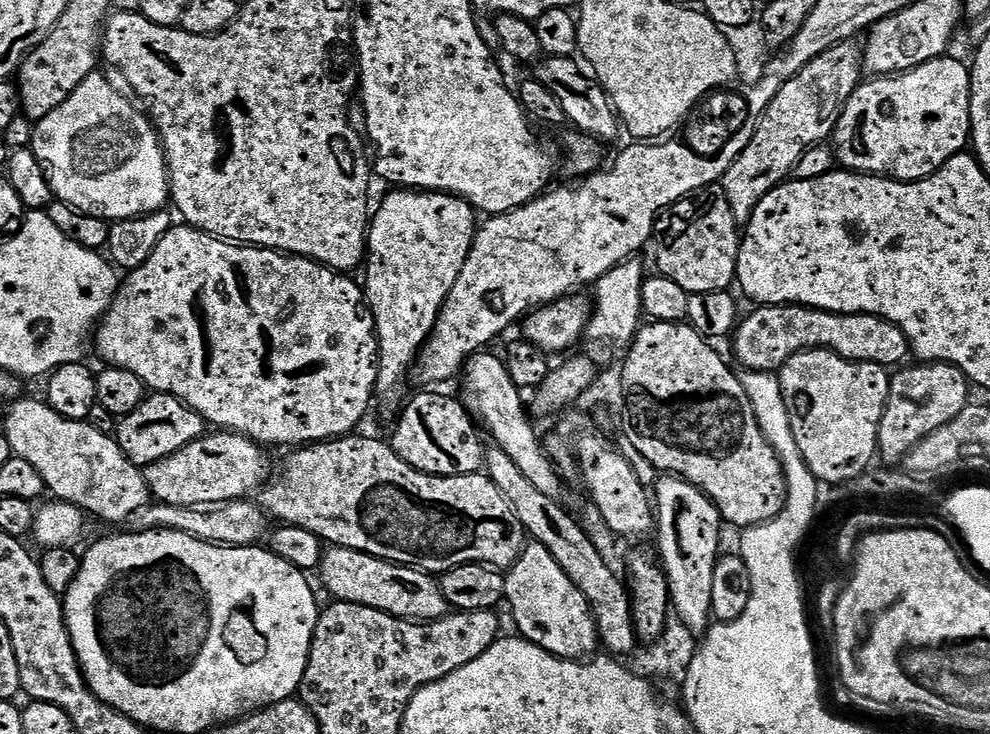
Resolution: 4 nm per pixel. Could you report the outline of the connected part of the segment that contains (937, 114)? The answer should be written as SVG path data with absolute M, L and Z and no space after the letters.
M952 54L928 60L908 72L865 79L845 102L836 123L836 159L849 172L879 174L905 182L924 180L933 176L950 158L961 155L969 147L972 138L971 101L972 74L969 65L955 60Z

